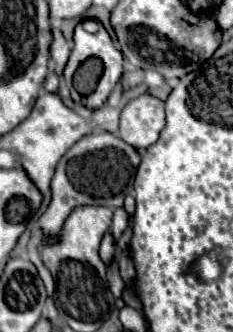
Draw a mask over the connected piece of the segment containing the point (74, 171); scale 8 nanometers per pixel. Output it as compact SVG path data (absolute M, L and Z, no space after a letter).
M108 131L86 135L78 143L74 143L56 167L56 175L52 179L52 201L38 221L38 227L42 229L42 235L46 235L46 241L48 243L58 241L62 225L74 207L80 205L106 205L110 209L122 207L124 197L132 189L132 179L138 165L140 153L136 151L136 147L124 143L120 137Z

